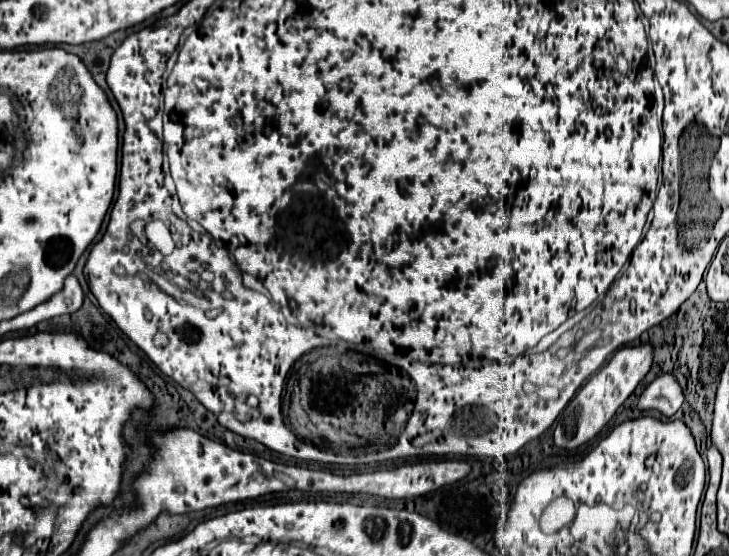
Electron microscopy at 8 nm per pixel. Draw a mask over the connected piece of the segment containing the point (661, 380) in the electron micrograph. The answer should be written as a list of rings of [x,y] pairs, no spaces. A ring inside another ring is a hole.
[[[672,373],[658,375],[640,395],[638,399],[638,409],[640,411],[660,411],[666,417],[672,417],[680,405],[684,403],[684,393],[678,383],[678,379]]]

